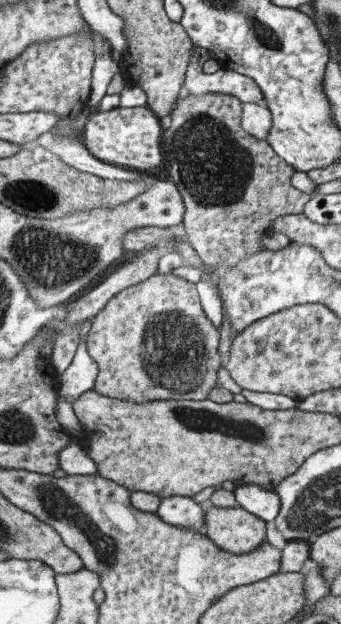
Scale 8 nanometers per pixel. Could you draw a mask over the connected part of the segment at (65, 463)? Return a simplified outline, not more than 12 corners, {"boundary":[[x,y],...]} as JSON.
{"boundary":[[76,439],[57,452],[70,476],[94,476],[95,462]]}

